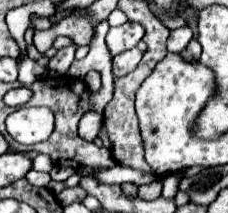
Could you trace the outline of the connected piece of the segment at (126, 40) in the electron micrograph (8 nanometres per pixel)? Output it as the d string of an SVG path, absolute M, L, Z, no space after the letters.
M124 23L120 27L110 27L108 35L106 35L106 43L112 51L112 55L118 55L126 49L132 49L136 47L144 37L144 27L140 23Z

